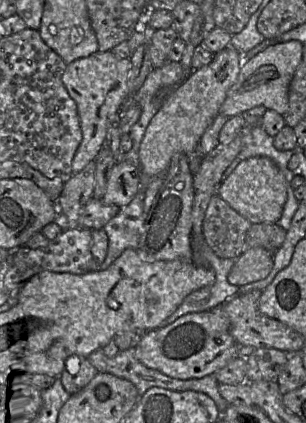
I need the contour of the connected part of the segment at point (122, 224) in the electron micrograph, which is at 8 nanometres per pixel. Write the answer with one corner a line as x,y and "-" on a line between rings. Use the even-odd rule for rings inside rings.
141,173
140,188
133,200
121,207
116,216
102,228
108,236
108,250
99,269
107,269
126,249
137,249
147,213
144,212
145,192
156,177

